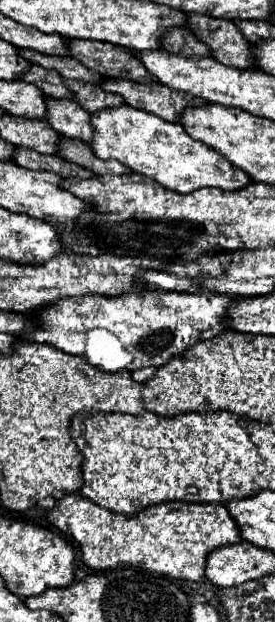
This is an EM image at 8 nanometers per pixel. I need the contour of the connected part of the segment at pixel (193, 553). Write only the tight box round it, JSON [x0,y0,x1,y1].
[48,493,242,581]

